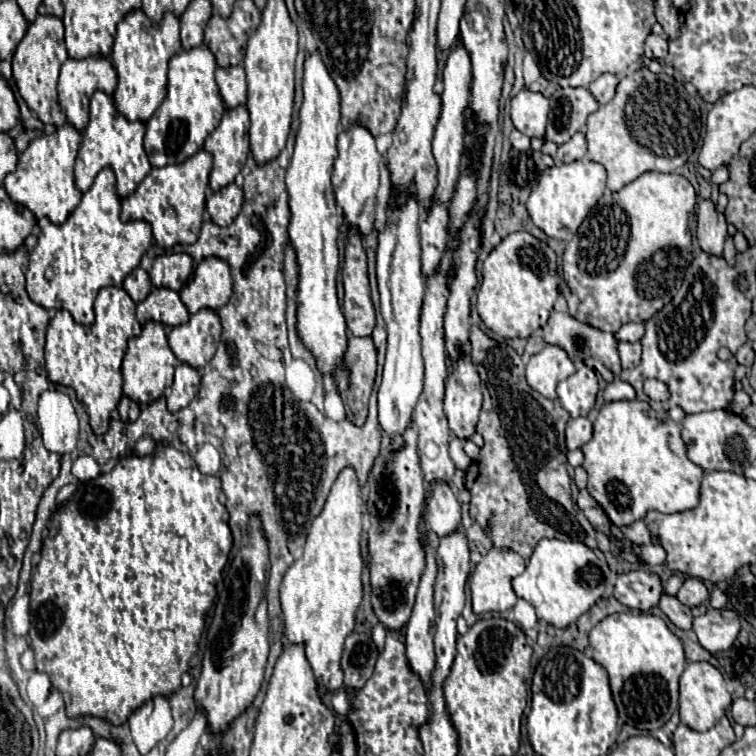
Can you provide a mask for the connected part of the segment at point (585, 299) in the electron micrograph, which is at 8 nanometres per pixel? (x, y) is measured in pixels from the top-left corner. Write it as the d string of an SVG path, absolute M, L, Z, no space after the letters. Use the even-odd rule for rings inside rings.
M644 172L618 192L606 190L564 250L562 276L570 290L570 296L566 298L570 316L612 334L616 334L628 322L650 320L664 304L674 298L684 280L684 272L692 262L692 236L688 230L688 218L694 208L694 186L680 174Z

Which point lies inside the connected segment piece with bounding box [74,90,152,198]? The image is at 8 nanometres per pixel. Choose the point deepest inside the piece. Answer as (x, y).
(110, 141)

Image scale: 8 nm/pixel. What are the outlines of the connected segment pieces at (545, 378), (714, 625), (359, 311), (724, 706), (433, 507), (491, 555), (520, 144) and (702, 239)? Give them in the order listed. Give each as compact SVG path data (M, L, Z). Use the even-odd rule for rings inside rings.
M546 346L540 354L534 354L526 364L528 384L542 396L554 400L556 384L576 372L572 360L560 346Z
M710 608L706 614L694 618L694 632L708 652L722 652L734 644L740 632L740 618L732 610Z
M356 228L348 230L342 276L344 276L342 312L346 316L348 330L354 336L370 336L372 328L376 326L376 318L370 300L366 252L362 246L362 234Z
M690 662L686 666L680 678L680 720L684 726L696 732L706 732L726 716L726 710L730 708L730 704L732 704L732 698L730 698L726 680L722 678L718 668L714 668L708 662Z
M444 482L432 484L426 524L438 538L450 536L452 532L456 532L456 528L460 528L460 502L456 500L452 488Z
M492 548L482 562L474 568L472 576L470 576L470 592L472 592L472 608L474 614L484 614L484 612L504 612L510 610L516 604L516 594L512 590L512 576L522 574L526 568L526 562L520 554L512 552L512 550L500 550L500 548Z
M512 130L510 142L512 142L512 146L514 146L516 150L528 150L528 148L530 148L530 138L524 136L524 134L518 132L518 130Z
M700 200L698 204L698 244L704 252L712 256L722 256L726 240L726 220L716 212L710 200Z

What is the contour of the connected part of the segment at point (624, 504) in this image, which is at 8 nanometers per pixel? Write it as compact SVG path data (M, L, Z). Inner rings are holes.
M640 400L604 404L594 422L594 436L582 446L582 452L582 466L588 472L588 492L616 526L628 526L650 510L674 514L692 510L700 502L704 470L688 458L680 430L678 436L672 436L668 426L652 418Z

